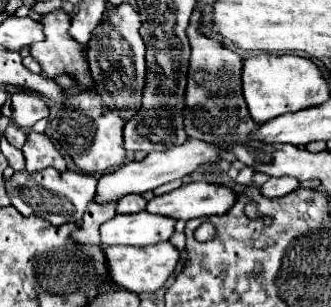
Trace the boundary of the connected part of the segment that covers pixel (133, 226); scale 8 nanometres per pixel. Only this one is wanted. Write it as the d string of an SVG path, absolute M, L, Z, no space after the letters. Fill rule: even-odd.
M149 212L137 214L117 214L113 220L101 224L101 244L115 246L115 244L131 244L131 246L147 246L165 242L173 236L175 220L153 216Z

